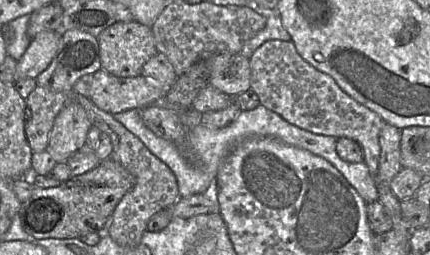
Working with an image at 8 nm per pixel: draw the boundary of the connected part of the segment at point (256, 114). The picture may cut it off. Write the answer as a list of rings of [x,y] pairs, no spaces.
[[[258,105],[253,110],[239,111],[235,119],[222,129],[210,129],[201,124],[191,127],[187,130],[186,150],[180,149],[174,142],[158,137],[149,130],[143,123],[141,111],[141,109],[137,108],[130,109],[116,113],[113,116],[170,168],[176,177],[181,197],[211,193],[211,190],[215,187],[219,166],[235,146],[252,137],[269,137],[324,158],[342,173],[367,203],[378,200],[375,178],[370,174],[367,164],[365,161],[351,163],[341,159],[336,152],[337,138],[303,130],[262,105]]]

